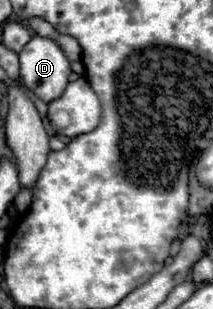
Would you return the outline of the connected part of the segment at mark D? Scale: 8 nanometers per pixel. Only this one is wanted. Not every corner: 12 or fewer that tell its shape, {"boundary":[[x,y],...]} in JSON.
{"boundary":[[33,36],[19,54],[21,80],[43,102],[69,82],[61,48]]}

